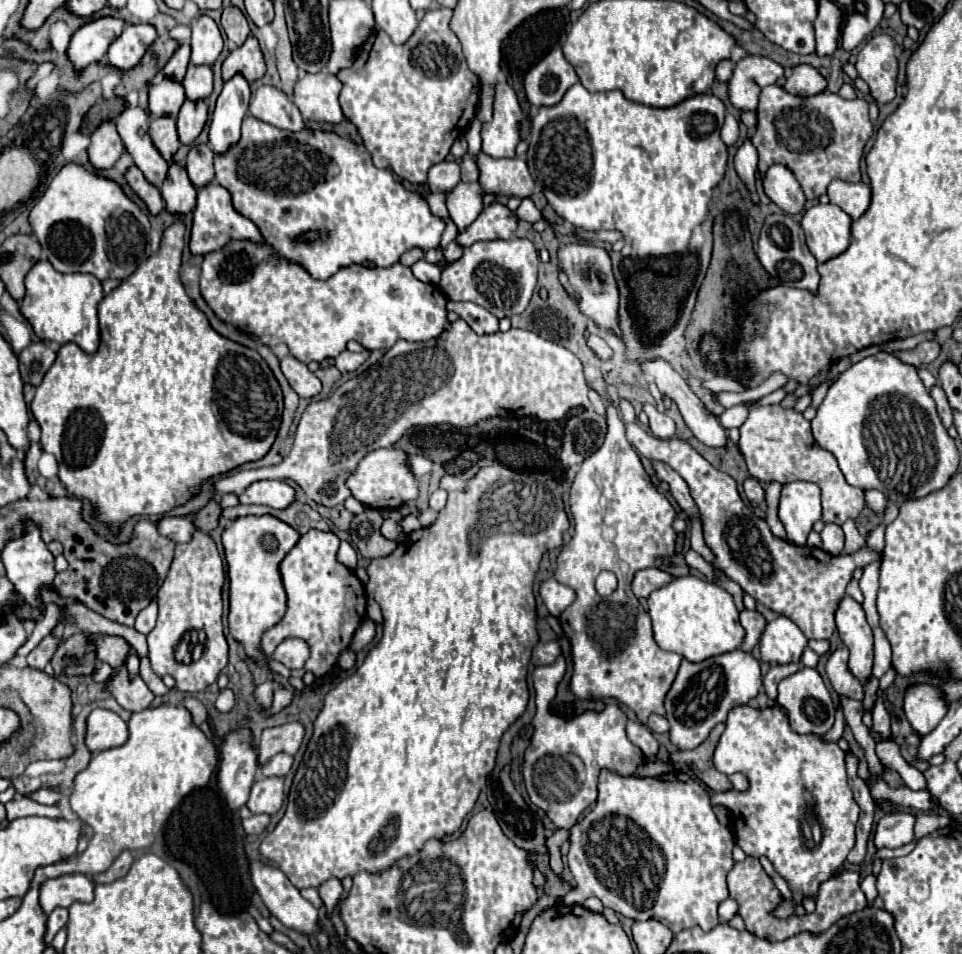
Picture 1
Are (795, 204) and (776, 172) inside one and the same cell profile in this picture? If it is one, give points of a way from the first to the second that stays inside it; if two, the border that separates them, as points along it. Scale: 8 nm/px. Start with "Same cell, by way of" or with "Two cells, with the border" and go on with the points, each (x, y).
Same cell, by way of (787, 201)

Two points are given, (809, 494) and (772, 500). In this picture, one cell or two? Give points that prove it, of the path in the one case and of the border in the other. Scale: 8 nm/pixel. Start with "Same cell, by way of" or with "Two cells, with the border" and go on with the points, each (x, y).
Two cells, with the border (783, 484), (780, 496), (780, 503), (778, 506), (778, 516), (781, 520), (781, 523), (784, 525), (786, 531), (786, 539)

